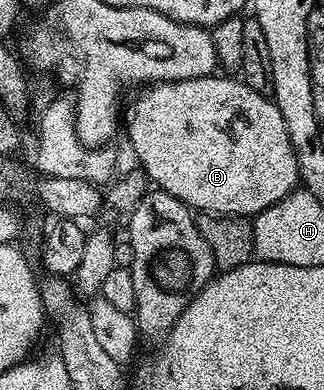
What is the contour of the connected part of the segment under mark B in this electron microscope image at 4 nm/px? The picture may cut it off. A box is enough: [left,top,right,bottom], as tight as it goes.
[123,74,301,217]

